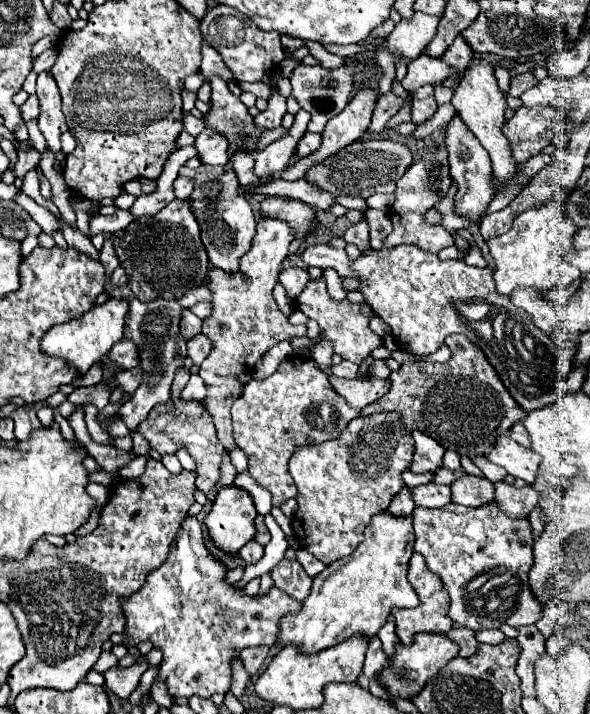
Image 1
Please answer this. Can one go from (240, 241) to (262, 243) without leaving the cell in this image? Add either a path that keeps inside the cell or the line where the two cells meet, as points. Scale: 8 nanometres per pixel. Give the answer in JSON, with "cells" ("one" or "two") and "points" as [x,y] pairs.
{"cells":"two","points":[[211,266],[223,270],[223,273],[228,275],[239,272],[241,258],[247,252],[250,252],[252,241],[256,234],[257,216]]}

